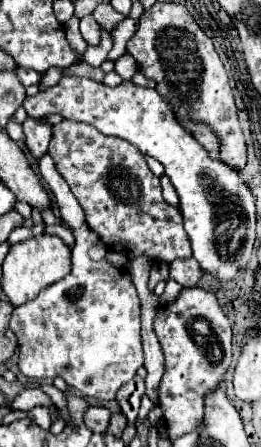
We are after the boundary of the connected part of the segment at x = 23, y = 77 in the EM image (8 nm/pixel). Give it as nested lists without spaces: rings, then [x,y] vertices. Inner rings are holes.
[[[16,69],[16,75],[18,75],[18,79],[22,81],[22,85],[24,85],[24,87],[38,85],[38,81],[42,79],[42,73],[38,73],[38,71],[24,71],[24,69]]]

